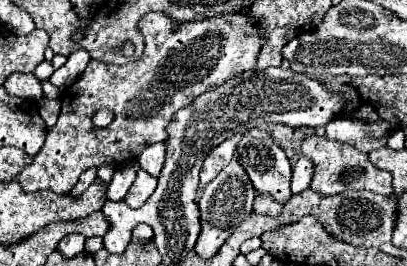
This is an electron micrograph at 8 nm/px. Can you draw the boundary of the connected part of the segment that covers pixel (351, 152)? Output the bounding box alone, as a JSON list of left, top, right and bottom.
[301,134,391,194]

